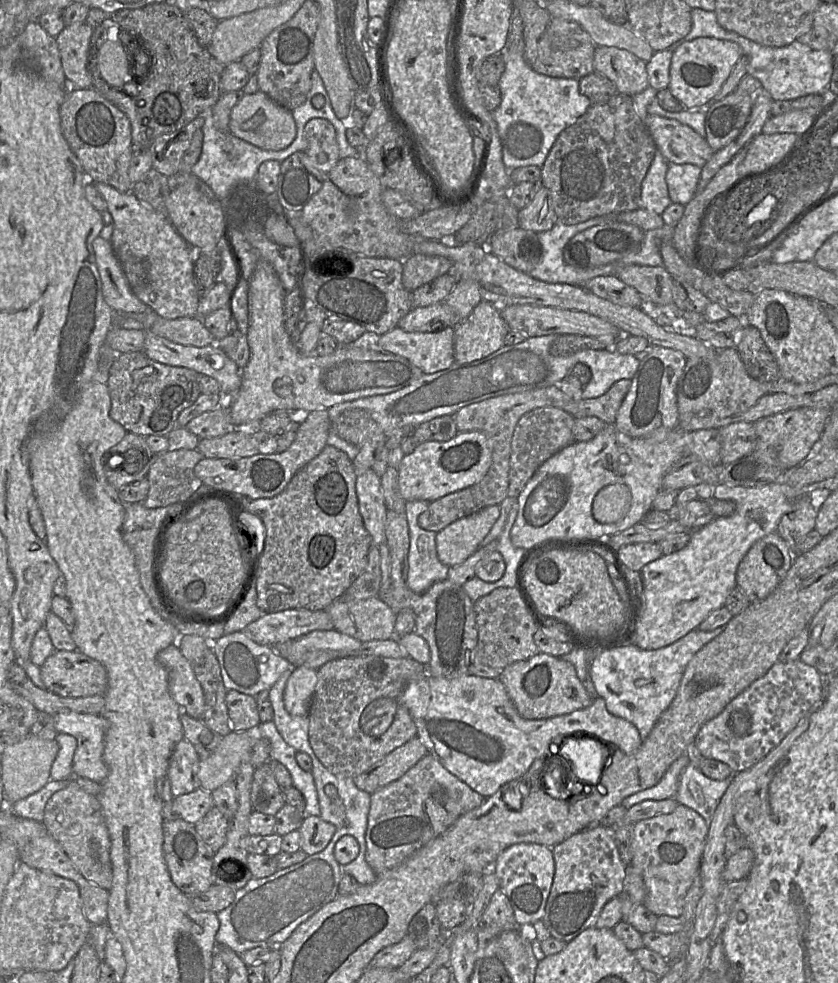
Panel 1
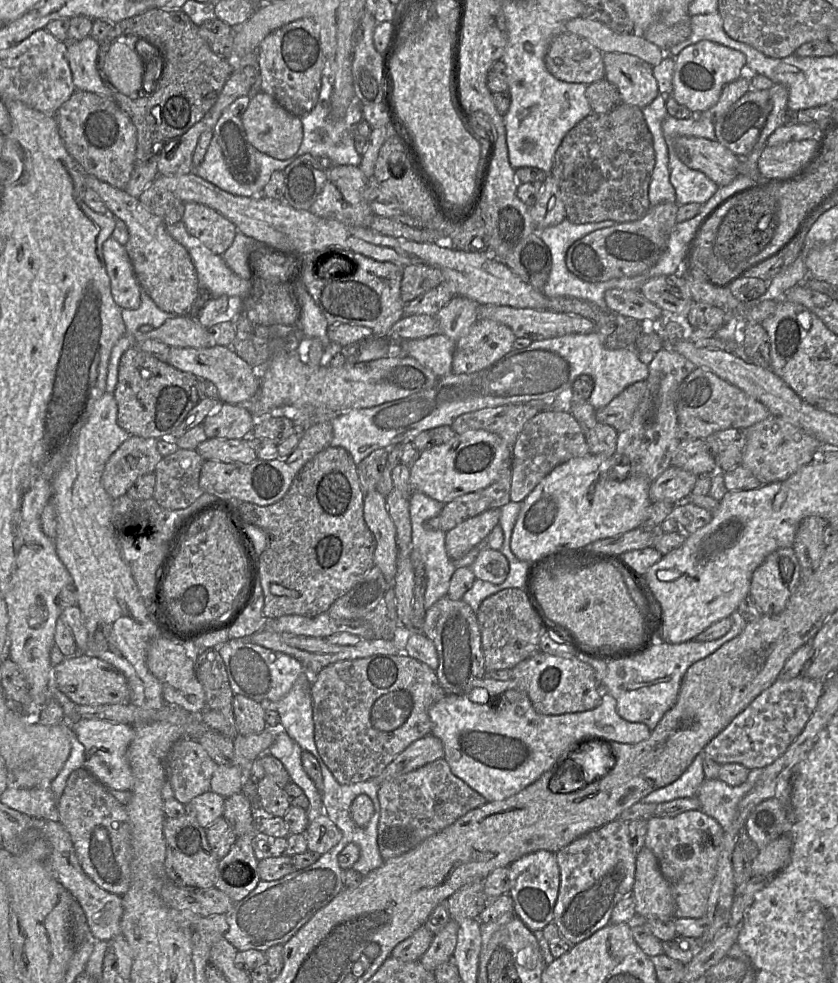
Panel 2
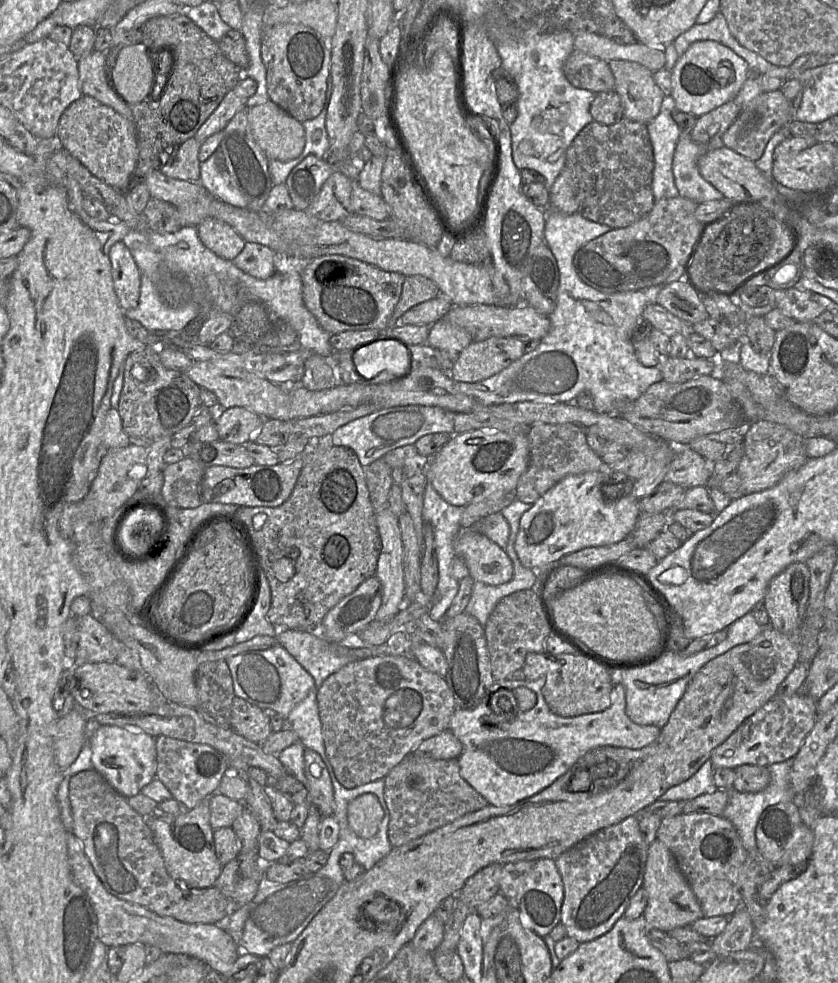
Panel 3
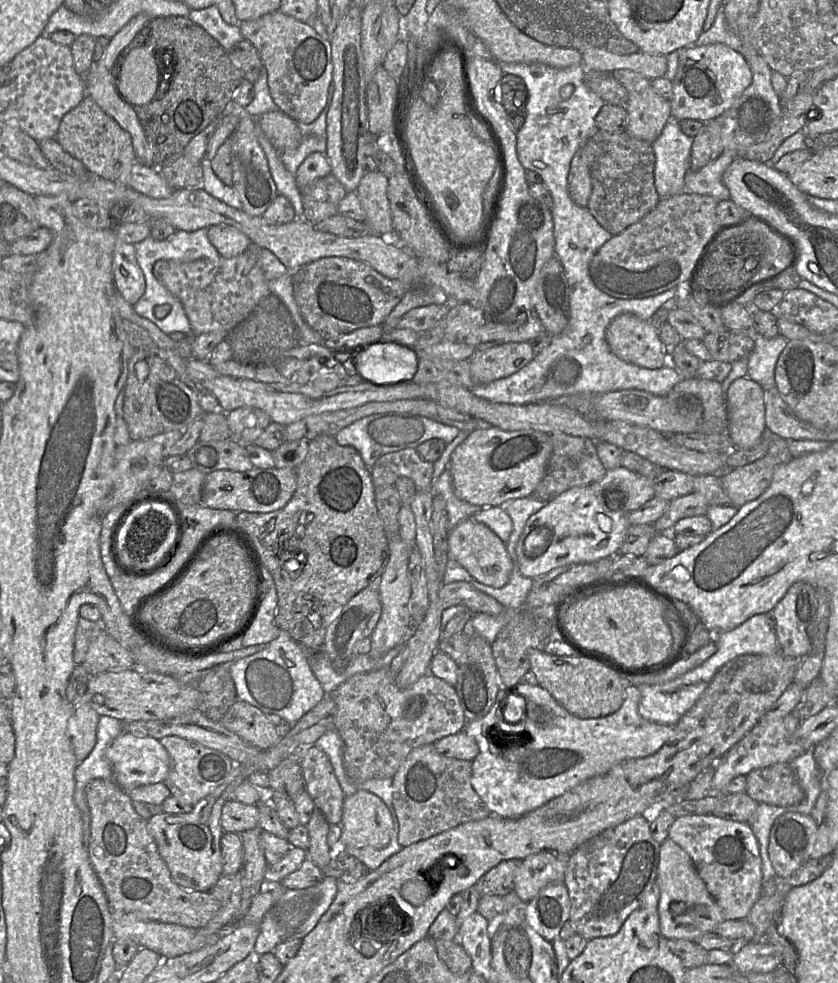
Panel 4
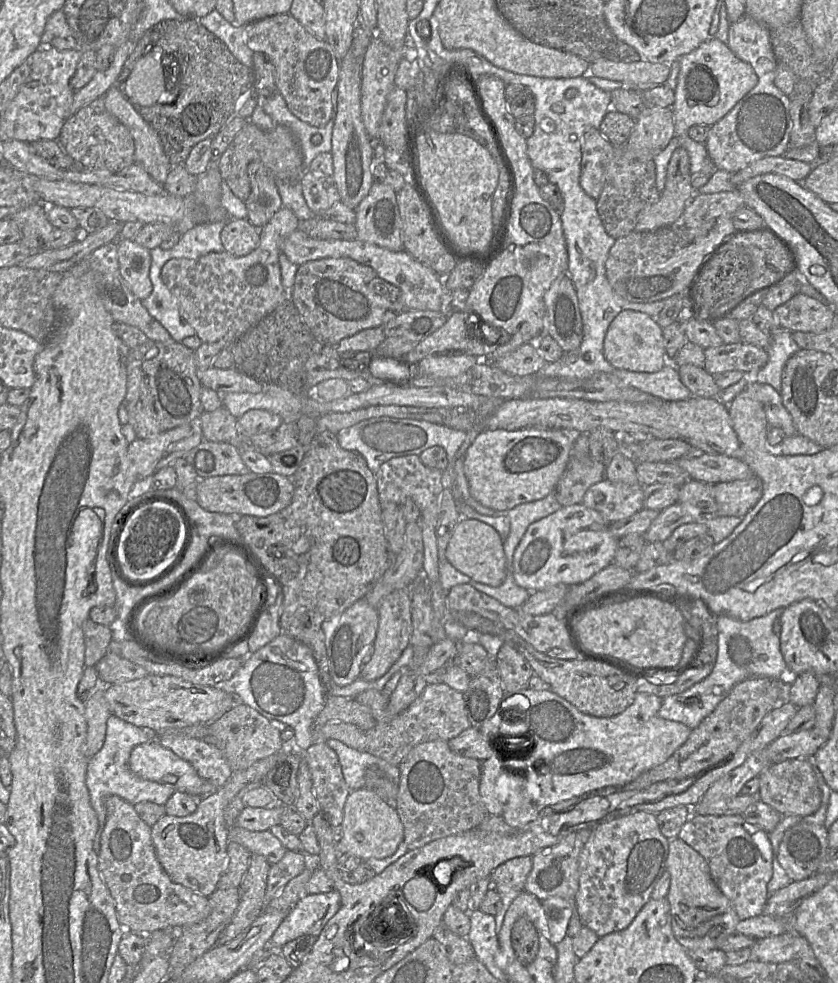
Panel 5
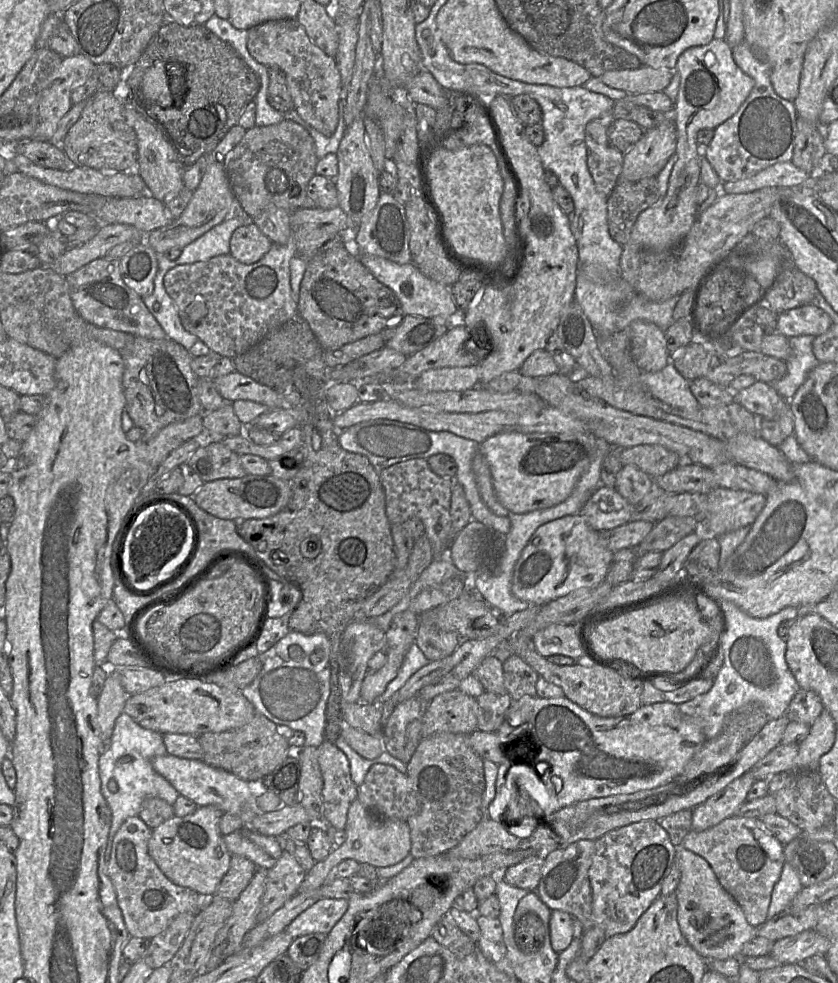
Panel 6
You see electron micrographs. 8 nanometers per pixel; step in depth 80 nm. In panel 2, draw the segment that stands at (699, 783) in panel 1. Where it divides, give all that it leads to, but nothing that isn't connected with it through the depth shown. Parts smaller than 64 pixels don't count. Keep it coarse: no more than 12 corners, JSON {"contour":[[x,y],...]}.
{"contour":[[706,778],[695,795],[700,811],[717,820],[724,832],[733,824],[738,804],[754,788],[730,786]]}

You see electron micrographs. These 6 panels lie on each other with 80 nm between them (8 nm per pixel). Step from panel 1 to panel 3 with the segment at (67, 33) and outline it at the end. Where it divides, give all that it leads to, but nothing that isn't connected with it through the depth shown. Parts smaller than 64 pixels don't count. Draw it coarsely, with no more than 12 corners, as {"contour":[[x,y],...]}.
{"contour":[[106,52],[77,59],[82,94],[133,123],[109,81]]}

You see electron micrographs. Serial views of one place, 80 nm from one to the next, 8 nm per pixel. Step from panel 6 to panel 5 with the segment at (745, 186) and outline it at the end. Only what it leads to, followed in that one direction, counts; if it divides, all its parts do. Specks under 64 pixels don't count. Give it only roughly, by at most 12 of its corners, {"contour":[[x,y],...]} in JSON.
{"contour":[[786,157],[757,160],[731,176],[735,189],[761,174],[779,174],[802,184],[812,166]]}

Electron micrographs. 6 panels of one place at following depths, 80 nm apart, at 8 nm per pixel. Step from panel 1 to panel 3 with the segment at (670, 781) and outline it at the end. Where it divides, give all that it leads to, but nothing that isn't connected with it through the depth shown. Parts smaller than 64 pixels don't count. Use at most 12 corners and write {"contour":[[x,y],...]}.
{"contour":[[712,762],[659,800],[687,801],[714,791]]}

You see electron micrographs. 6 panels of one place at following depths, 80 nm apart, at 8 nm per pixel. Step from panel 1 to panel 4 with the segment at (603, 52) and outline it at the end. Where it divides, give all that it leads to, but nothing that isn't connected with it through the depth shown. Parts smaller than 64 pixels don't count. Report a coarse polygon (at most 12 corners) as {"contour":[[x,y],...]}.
{"contour":[[618,69],[626,130],[652,145],[672,117],[651,80]]}

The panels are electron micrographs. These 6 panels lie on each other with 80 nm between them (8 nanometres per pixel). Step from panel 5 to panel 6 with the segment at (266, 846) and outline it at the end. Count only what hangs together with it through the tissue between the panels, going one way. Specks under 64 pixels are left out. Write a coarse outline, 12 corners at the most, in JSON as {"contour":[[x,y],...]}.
{"contour":[[242,827],[225,835],[230,855],[265,871],[284,852],[276,837]]}

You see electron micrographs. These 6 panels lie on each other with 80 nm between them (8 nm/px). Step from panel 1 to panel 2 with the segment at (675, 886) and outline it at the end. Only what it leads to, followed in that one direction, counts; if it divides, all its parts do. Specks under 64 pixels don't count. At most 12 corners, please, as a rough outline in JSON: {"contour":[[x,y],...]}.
{"contour":[[700,810],[647,822],[675,918],[703,918],[724,840]]}

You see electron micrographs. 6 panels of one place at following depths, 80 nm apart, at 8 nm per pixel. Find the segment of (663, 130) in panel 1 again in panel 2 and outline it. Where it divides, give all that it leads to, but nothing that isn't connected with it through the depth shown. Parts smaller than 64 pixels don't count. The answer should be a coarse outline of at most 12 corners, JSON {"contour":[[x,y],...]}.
{"contour":[[678,136],[681,162],[718,187],[739,174],[740,157],[716,140]]}

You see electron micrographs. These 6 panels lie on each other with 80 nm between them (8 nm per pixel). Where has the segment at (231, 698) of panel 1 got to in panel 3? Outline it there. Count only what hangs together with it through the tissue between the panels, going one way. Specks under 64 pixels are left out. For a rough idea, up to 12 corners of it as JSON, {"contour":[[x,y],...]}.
{"contour":[[237,696],[230,727],[256,744],[273,732],[264,710]]}

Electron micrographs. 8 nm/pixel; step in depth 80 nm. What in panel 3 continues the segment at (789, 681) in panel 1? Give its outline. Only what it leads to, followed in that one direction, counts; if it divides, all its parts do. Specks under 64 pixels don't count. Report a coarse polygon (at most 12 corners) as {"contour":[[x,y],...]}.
{"contour":[[778,694],[748,717],[710,761],[715,769],[793,758],[818,702]]}

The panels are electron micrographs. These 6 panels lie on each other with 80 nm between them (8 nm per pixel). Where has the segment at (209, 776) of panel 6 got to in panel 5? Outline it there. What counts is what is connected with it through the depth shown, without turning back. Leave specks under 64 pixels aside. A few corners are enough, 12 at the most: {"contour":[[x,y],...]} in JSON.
{"contour":[[158,740],[135,746],[137,776],[201,799],[217,788]]}

